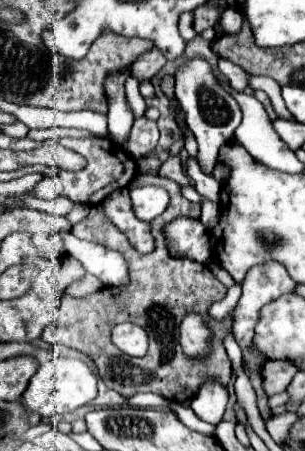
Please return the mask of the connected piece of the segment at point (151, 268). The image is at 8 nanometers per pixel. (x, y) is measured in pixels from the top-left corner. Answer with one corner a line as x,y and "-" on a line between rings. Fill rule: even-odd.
138,175
134,181
140,181
140,185
161,186
169,190
169,194
171,194
169,208
151,222
151,232
153,232
155,244
157,244
155,252
143,256
137,250
133,250
133,246
117,230
117,226
113,226
113,222
109,222
109,218
105,218
105,214
101,214
101,204
93,206
89,216
83,222
73,226
73,234
77,238
91,240
91,242
97,242
111,250
121,252
125,256
125,260
129,262
131,284
127,288
105,288
105,290
85,296
81,300
63,296
57,318
53,320
53,324
49,324
45,328
43,340
51,346
61,344
61,346
75,348
75,350
87,354
99,368
101,380
111,390
119,392
121,396
133,396
137,392
153,392
171,402
187,402
197,394
197,390
201,388
203,382
217,380
227,388
227,384
231,380
231,362
223,348
223,340
231,332
233,314
227,314
227,318
223,318
221,322
211,320
213,330
215,330
215,350
211,354
213,362
211,362
211,358
201,360
201,362
189,362
183,356
179,342
177,342
177,330
179,330
181,318
189,310
191,312
197,310
207,320
211,304
223,300
227,294
227,288
211,274
211,270
205,264
193,262
189,258
173,258
167,250
167,242
163,236
165,224
169,224
177,216
189,216
193,220
199,220
201,206
183,198
179,184
173,180
-
115,322
135,322
147,330
149,352
143,358
125,360
125,356
119,350
115,350
115,346
109,340
109,332
105,332
105,330
113,330

